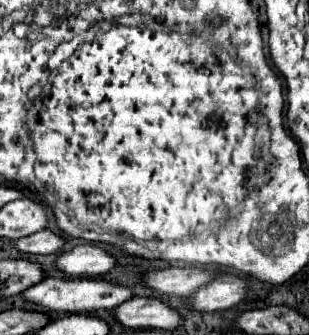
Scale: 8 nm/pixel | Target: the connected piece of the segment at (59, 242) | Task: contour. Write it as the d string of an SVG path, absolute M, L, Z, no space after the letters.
M40 230L16 242L16 248L26 254L52 254L52 252L60 252L62 246L64 246L64 238L54 234L52 230Z

